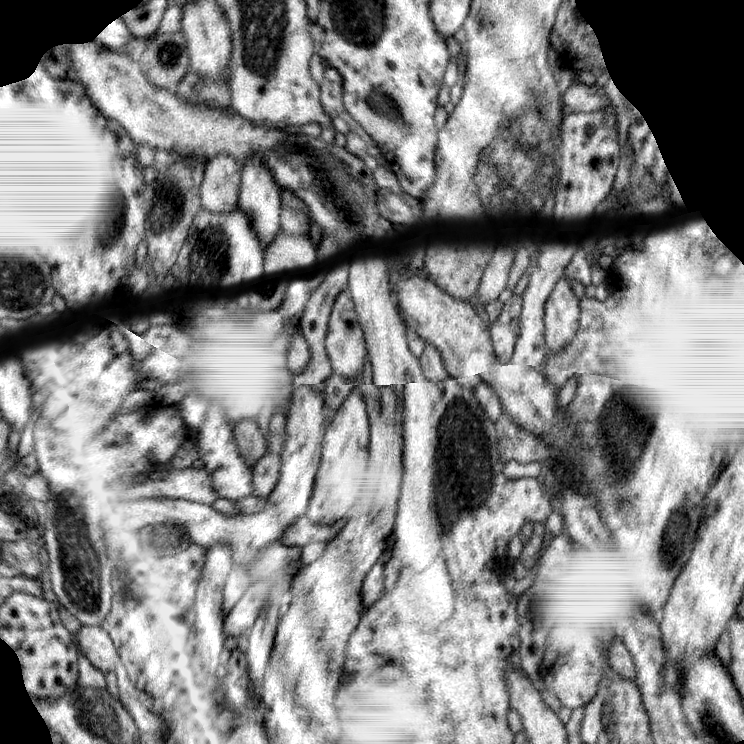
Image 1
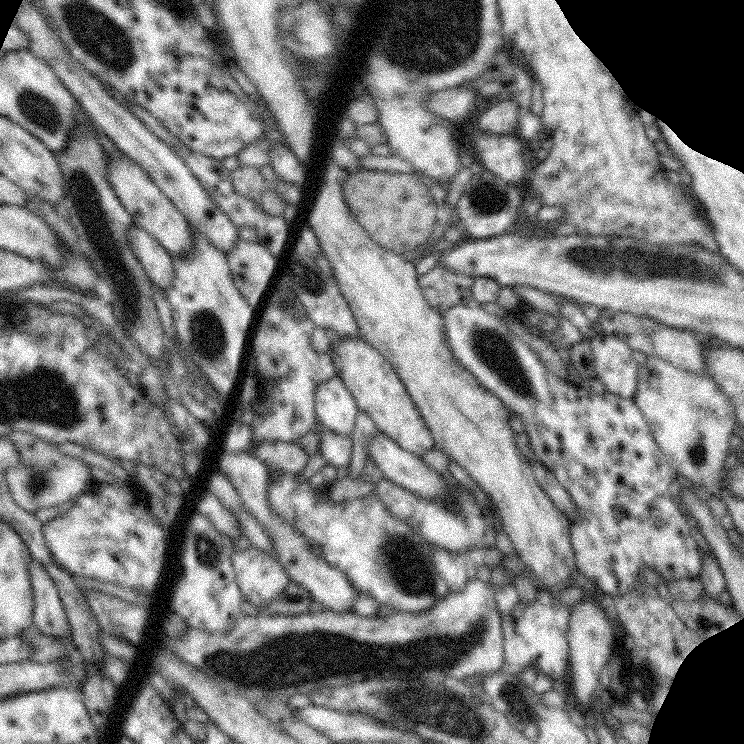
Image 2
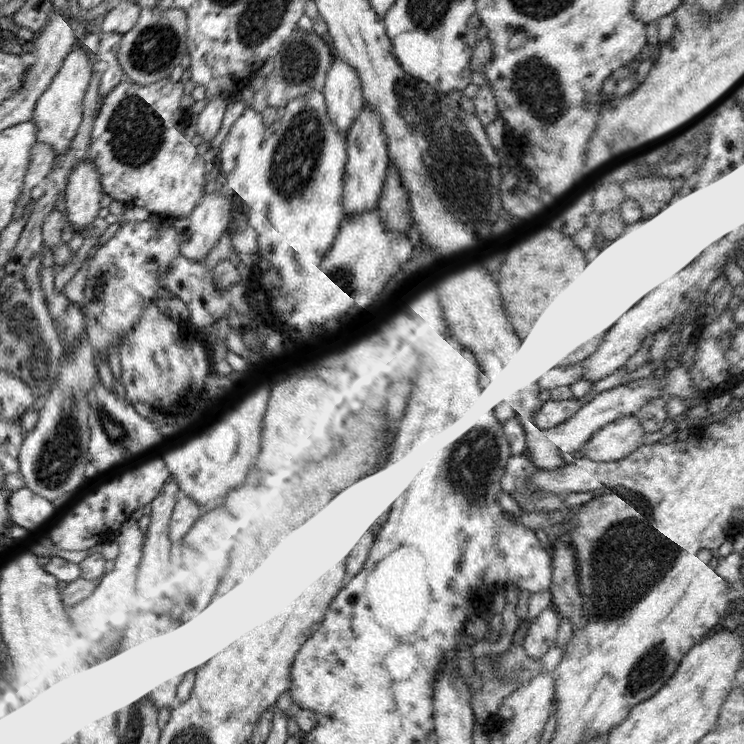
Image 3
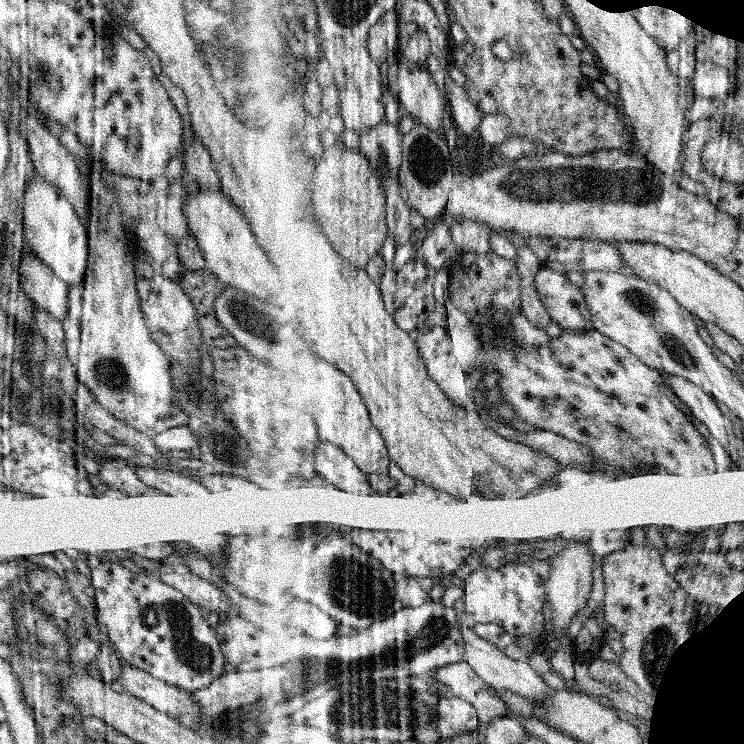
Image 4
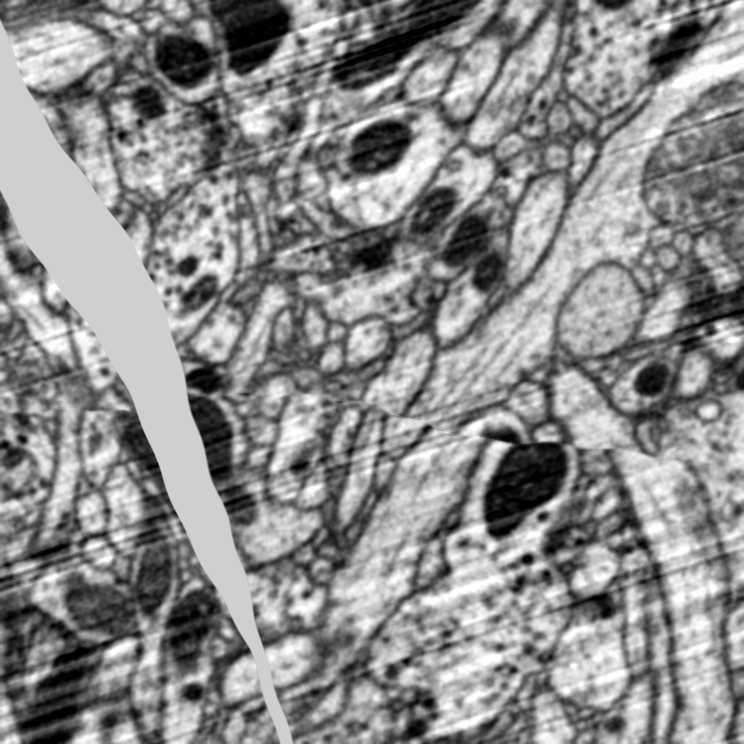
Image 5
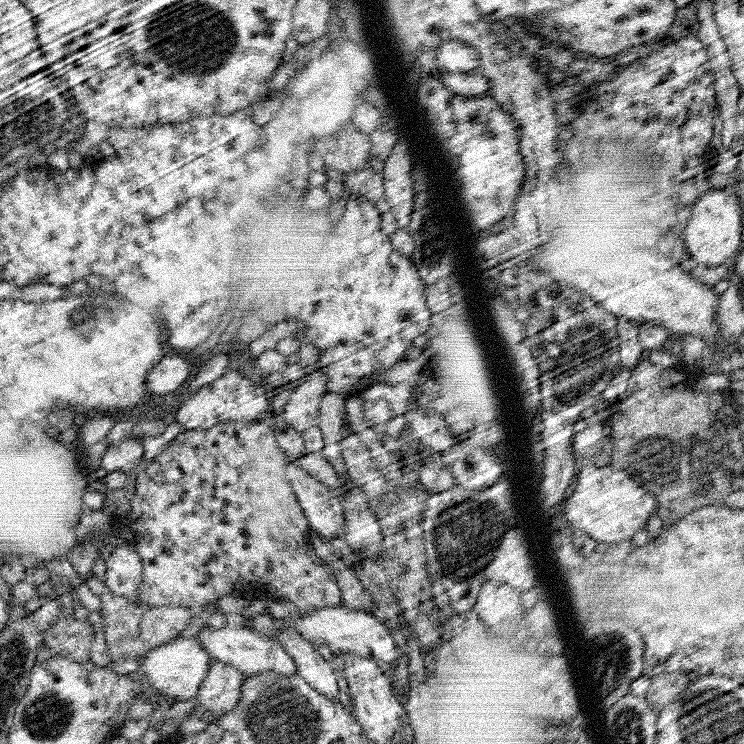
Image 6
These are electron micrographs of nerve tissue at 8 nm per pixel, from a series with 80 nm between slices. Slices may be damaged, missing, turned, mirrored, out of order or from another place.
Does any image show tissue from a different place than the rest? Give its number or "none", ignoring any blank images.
6

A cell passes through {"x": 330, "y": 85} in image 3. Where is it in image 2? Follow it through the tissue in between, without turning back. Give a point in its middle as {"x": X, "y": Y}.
{"x": 157, "y": 261}

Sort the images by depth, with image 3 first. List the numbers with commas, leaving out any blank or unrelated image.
3, 1, 5, 2, 4

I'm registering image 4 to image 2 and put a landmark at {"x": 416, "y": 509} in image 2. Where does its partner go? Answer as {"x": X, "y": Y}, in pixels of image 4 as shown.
{"x": 376, "y": 549}

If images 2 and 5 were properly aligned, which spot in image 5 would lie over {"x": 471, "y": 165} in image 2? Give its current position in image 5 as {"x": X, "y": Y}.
{"x": 679, "y": 339}

